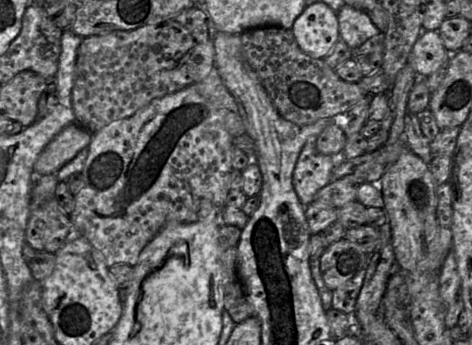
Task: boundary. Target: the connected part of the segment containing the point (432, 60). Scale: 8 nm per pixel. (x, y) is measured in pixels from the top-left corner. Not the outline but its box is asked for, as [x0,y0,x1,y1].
[408,31,451,77]

